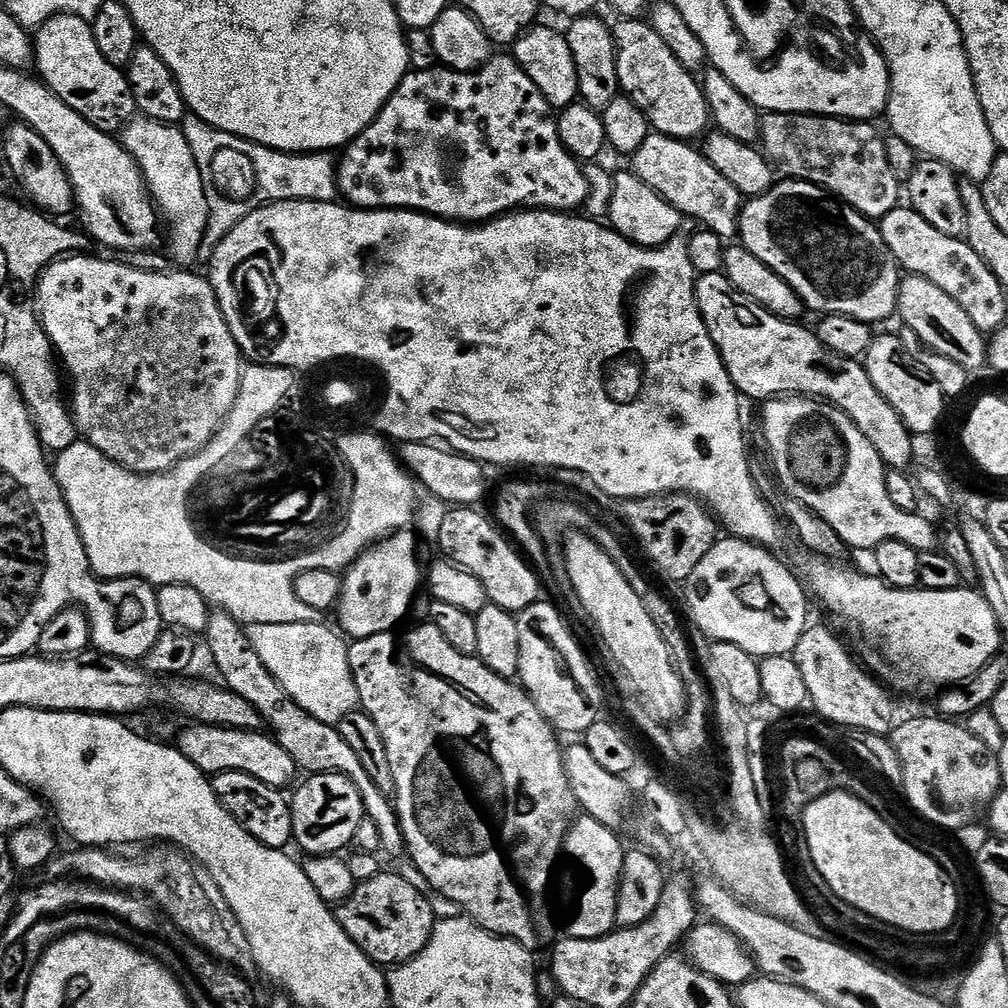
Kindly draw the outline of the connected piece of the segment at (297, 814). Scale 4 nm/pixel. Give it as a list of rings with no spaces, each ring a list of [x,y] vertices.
[[[337,772],[311,773],[291,795],[293,841],[307,855],[335,855],[351,845],[358,823],[366,815],[364,800],[353,780]]]

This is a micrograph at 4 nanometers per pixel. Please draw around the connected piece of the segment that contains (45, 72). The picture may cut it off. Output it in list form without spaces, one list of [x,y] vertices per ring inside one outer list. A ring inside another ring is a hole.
[[[62,14],[35,29],[34,68],[49,90],[58,94],[70,110],[78,110],[98,130],[119,133],[137,115],[127,75],[102,58],[102,50],[98,50],[92,25],[87,20]]]

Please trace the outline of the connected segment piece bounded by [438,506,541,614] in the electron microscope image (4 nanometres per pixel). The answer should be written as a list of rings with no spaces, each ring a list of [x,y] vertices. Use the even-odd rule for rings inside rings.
[[[452,506],[445,511],[442,518],[442,534],[438,541],[443,555],[465,568],[482,586],[486,586],[489,601],[518,614],[531,604],[537,603],[540,596],[540,580],[527,559],[518,551],[517,545],[491,519],[476,512],[472,506]],[[536,575],[536,576],[535,576]]]

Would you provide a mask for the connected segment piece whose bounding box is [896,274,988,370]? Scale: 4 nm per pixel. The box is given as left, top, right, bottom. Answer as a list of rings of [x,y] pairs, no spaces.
[[[905,275],[900,282],[896,311],[899,319],[904,319],[903,327],[914,330],[914,334],[918,334],[920,341],[932,352],[942,354],[969,370],[985,367],[988,354],[985,333],[980,332],[978,326],[970,322],[966,310],[962,310],[946,290],[934,286],[934,282],[921,276]]]

